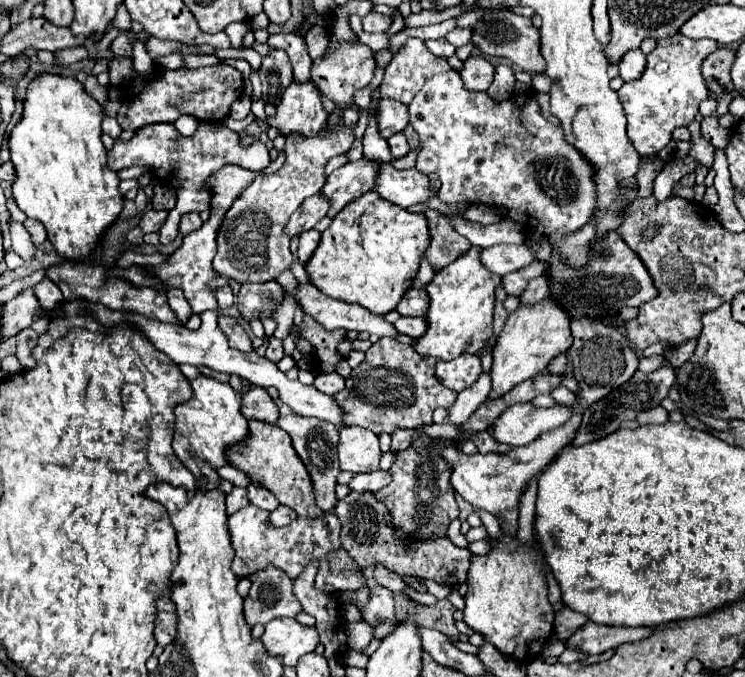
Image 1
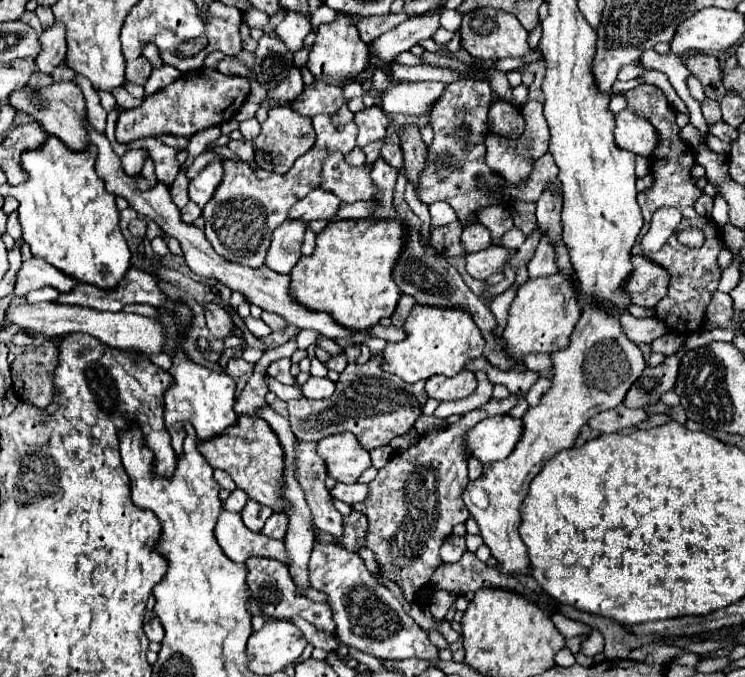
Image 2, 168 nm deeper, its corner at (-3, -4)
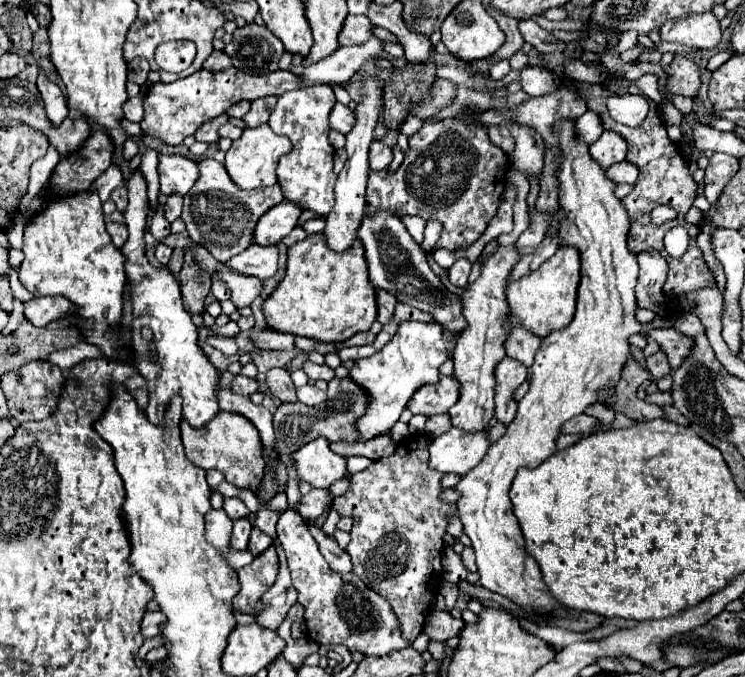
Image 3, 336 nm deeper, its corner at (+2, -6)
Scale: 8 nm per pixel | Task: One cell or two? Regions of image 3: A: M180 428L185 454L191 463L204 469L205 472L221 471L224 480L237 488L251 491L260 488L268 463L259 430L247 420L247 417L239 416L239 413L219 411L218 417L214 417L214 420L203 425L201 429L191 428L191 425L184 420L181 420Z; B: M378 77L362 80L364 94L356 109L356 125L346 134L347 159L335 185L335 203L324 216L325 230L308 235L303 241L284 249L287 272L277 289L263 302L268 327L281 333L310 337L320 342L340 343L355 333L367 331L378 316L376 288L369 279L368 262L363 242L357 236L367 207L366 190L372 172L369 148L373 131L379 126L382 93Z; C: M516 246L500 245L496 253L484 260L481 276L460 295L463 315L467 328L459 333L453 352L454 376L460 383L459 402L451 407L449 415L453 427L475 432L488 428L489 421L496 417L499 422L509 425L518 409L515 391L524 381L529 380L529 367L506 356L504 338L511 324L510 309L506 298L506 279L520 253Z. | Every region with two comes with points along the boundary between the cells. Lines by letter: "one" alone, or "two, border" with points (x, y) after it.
A: one
B: two, border (322, 233), (321, 235), (325, 239), (326, 244), (338, 251), (347, 248), (357, 238)
C: two, border (506, 356), (493, 369), (495, 381), (493, 392), (494, 415)

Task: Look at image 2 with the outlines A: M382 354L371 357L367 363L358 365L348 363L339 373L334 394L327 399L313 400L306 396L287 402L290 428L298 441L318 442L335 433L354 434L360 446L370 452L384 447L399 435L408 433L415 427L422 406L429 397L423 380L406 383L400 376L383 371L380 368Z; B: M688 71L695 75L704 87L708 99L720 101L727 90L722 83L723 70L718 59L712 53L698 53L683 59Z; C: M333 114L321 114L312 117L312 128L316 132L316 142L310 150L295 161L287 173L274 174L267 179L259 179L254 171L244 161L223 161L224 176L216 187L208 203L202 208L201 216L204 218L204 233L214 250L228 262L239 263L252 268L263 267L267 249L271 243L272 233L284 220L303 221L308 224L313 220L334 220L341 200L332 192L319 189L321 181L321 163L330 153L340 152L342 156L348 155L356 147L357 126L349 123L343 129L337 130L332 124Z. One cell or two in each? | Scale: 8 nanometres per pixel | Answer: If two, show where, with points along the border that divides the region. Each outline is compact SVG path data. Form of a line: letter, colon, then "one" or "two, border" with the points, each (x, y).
A: one
B: one
C: two, border (318, 188), (312, 188), (296, 201), (287, 211), (287, 219)

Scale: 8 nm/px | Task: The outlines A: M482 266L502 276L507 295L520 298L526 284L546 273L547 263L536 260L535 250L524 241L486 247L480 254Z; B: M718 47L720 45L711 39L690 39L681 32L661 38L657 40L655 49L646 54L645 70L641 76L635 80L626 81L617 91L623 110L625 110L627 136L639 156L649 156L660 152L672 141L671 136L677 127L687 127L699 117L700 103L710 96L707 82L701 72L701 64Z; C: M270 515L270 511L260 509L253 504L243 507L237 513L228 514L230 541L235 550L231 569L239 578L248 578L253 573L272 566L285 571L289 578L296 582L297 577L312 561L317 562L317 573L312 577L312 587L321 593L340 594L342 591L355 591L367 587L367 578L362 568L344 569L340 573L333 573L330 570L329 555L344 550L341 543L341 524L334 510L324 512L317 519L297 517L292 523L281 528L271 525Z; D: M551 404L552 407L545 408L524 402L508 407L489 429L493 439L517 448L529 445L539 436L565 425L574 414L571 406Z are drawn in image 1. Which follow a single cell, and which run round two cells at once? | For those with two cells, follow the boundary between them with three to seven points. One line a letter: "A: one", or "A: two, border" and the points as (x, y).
A: two, border (536, 260), (533, 260), (519, 270), (502, 276)
B: one
C: one
D: one

